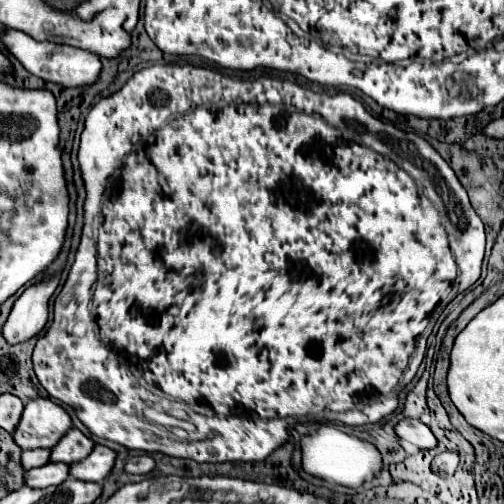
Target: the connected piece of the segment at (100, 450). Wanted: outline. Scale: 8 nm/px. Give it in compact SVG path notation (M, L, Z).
M98 444L90 452L90 456L82 458L80 462L70 464L68 472L70 472L70 476L74 476L74 478L78 478L82 482L96 482L96 484L100 484L106 478L106 474L110 472L114 460L116 460L114 450Z

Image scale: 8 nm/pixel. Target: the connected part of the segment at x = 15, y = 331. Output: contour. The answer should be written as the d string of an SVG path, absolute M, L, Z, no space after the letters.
M58 276L42 280L22 292L4 324L2 336L8 344L22 344L40 334L48 322L48 300L58 286Z

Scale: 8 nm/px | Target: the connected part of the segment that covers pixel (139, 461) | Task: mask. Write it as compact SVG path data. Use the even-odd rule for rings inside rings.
M150 456L128 458L124 464L124 472L128 474L148 474L152 468L154 468L154 460Z

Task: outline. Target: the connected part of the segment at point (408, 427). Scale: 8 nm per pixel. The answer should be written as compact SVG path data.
M402 418L396 426L396 436L400 440L406 440L406 442L412 442L414 446L422 448L422 450L430 450L438 444L438 440L430 434L430 428L426 424L422 424L420 420L416 418Z

